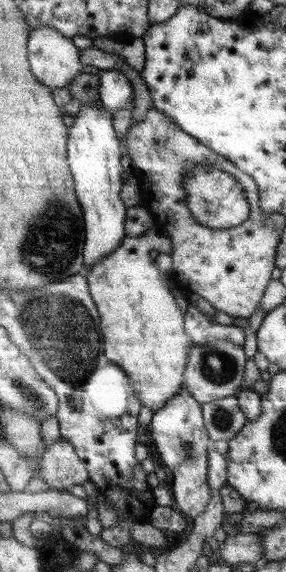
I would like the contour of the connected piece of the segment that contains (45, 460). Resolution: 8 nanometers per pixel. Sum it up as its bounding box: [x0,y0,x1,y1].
[37,436,88,491]

